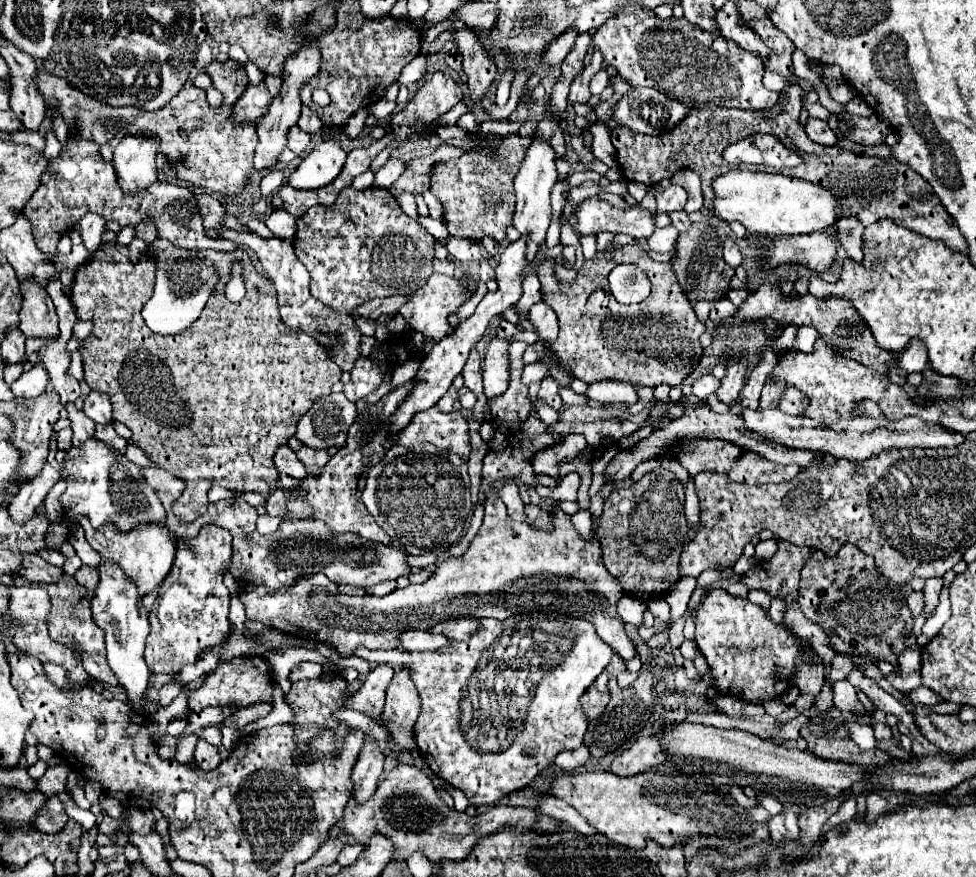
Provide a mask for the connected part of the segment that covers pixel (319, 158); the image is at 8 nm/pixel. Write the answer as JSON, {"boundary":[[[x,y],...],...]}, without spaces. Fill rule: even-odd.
{"boundary":[[[327,138],[317,144],[299,164],[299,168],[287,178],[287,184],[299,190],[317,190],[331,184],[345,164],[345,152],[339,140]]]}

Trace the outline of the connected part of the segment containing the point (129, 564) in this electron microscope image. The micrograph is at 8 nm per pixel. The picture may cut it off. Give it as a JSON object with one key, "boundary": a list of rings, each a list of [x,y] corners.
{"boundary":[[[81,518],[81,528],[85,530],[85,538],[87,542],[101,554],[103,560],[115,562],[123,568],[123,572],[129,576],[129,580],[133,580],[133,584],[137,584],[137,590],[141,592],[141,596],[151,594],[169,574],[173,560],[175,560],[175,540],[169,536],[167,526],[163,524],[141,524],[137,528],[133,528],[129,534],[119,536],[117,528],[113,528],[113,524],[105,524],[101,528],[91,528],[91,524]]]}

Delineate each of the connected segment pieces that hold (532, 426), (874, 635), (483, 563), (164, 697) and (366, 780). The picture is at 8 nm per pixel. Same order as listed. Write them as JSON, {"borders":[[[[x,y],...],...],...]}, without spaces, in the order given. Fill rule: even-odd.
{"borders":[[[[513,342],[509,346],[509,356],[511,356],[511,380],[509,380],[509,390],[495,398],[491,402],[491,414],[493,414],[493,438],[489,442],[489,452],[483,460],[483,482],[485,484],[493,484],[505,478],[519,478],[523,482],[523,486],[531,486],[539,492],[541,498],[551,496],[553,500],[577,500],[577,492],[580,484],[580,477],[577,473],[570,473],[566,475],[562,481],[555,488],[545,488],[541,486],[531,472],[529,466],[529,458],[533,456],[535,450],[545,448],[545,446],[553,446],[561,440],[561,434],[551,432],[551,428],[541,422],[541,418],[535,412],[535,402],[529,400],[529,388],[525,384],[521,384],[521,372],[523,372],[523,352],[525,352],[527,344],[525,342]],[[507,442],[507,444],[505,444]]],[[[845,544],[837,556],[829,558],[819,550],[813,550],[813,556],[807,560],[803,572],[801,572],[801,584],[799,584],[799,598],[797,598],[803,614],[817,626],[823,628],[823,632],[829,636],[829,646],[841,652],[857,654],[857,656],[869,656],[875,664],[881,660],[893,664],[899,668],[899,654],[905,650],[919,650],[917,636],[913,634],[913,618],[907,608],[907,602],[903,600],[901,590],[883,578],[873,564],[871,556],[865,556],[857,546]]],[[[487,494],[485,518],[469,550],[461,558],[451,558],[451,556],[445,558],[435,568],[435,574],[423,584],[409,584],[407,588],[397,588],[395,592],[383,598],[377,598],[377,596],[359,598],[359,596],[347,596],[337,592],[337,584],[333,584],[323,574],[313,574],[313,576],[301,578],[295,586],[279,588],[275,594],[269,594],[269,588],[255,588],[253,592],[239,598],[251,620],[259,620],[273,630],[279,630],[283,634],[289,634],[301,640],[329,644],[345,658],[353,656],[353,650],[357,646],[383,648],[383,650],[399,648],[399,636],[405,630],[427,630],[427,628],[433,628],[433,624],[439,624],[441,620],[449,620],[449,618],[505,620],[509,616],[525,614],[525,612],[559,612],[573,618],[589,620],[595,626],[597,636],[605,644],[609,644],[613,652],[617,652],[625,662],[629,662],[631,658],[635,658],[637,652],[633,642],[625,636],[623,622],[617,614],[617,602],[621,596],[623,596],[621,584],[617,584],[617,578],[611,576],[603,566],[597,538],[593,538],[591,542],[581,540],[571,526],[571,516],[555,508],[555,530],[541,532],[523,522],[521,524],[513,522],[507,516],[507,510],[501,498],[497,494]]],[[[177,682],[163,686],[163,688],[161,688],[161,692],[159,692],[159,704],[161,704],[161,706],[169,704],[169,702],[179,694],[179,692],[181,692],[181,686],[179,686]]],[[[365,736],[365,746],[351,772],[351,780],[353,780],[351,796],[355,798],[357,804],[359,802],[363,804],[365,800],[369,800],[373,796],[377,782],[379,782],[379,774],[383,772],[383,762],[385,762],[385,756],[379,750],[379,746],[375,744],[375,740]]]]}

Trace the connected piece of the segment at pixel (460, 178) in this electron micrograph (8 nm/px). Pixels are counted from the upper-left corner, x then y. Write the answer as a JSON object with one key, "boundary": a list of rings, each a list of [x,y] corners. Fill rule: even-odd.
{"boundary":[[[511,134],[505,136],[503,142],[493,142],[493,140],[485,140],[485,148],[497,148],[497,156],[491,158],[483,152],[467,152],[461,158],[453,158],[447,162],[439,162],[433,166],[431,170],[431,192],[441,200],[445,214],[443,220],[447,224],[449,236],[453,238],[467,238],[467,240],[475,240],[481,242],[485,236],[501,242],[506,237],[508,226],[512,225],[513,215],[513,178],[515,178],[515,168],[521,166],[521,158],[525,148],[529,148],[529,136],[519,136],[519,134]]]}

